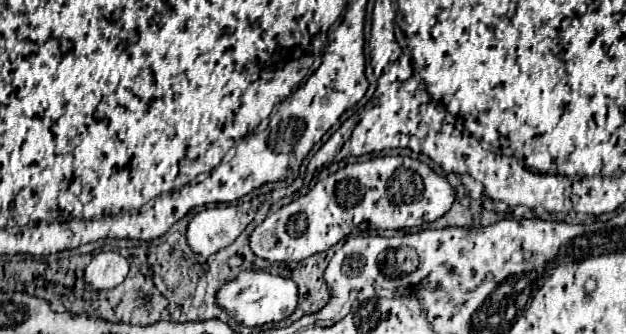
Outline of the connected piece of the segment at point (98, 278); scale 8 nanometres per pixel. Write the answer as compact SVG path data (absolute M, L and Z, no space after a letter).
M117 252L97 254L85 268L85 290L103 292L119 286L129 272L129 262Z

